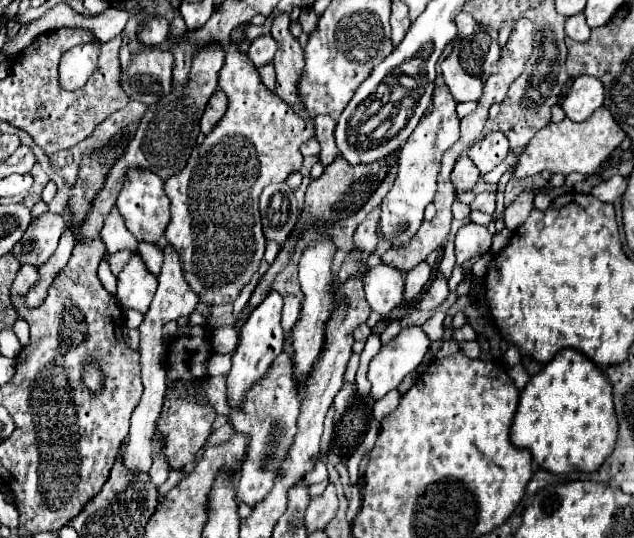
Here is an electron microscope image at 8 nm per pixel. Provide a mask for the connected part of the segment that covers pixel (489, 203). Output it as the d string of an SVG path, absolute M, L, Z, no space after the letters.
M483 191L475 197L475 201L469 205L471 211L483 211L483 213L495 213L495 195L491 191Z

